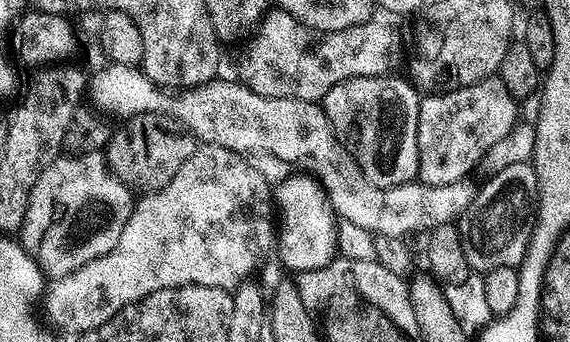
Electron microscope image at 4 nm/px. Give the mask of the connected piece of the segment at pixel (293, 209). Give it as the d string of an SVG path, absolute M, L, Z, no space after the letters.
M295 174L275 187L274 202L278 221L276 256L279 263L294 274L320 269L330 264L337 247L337 225L333 209L321 185L313 177Z

